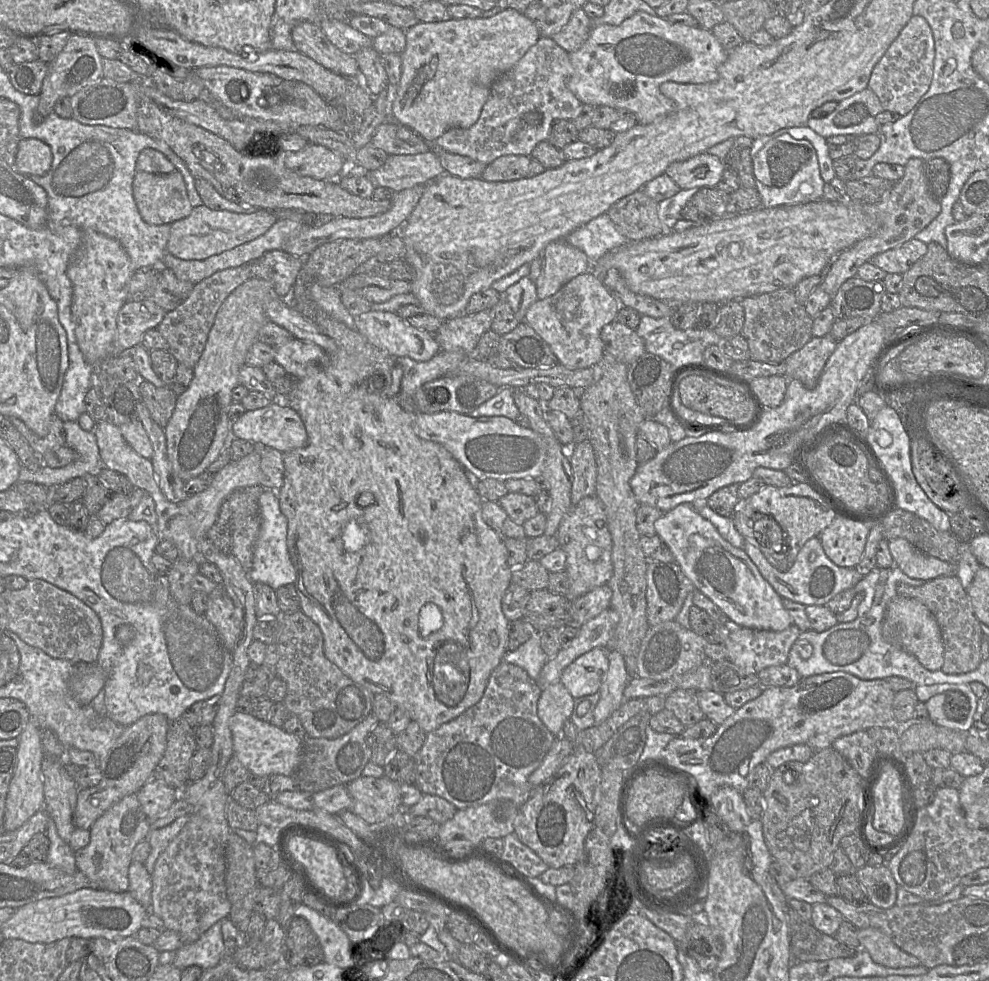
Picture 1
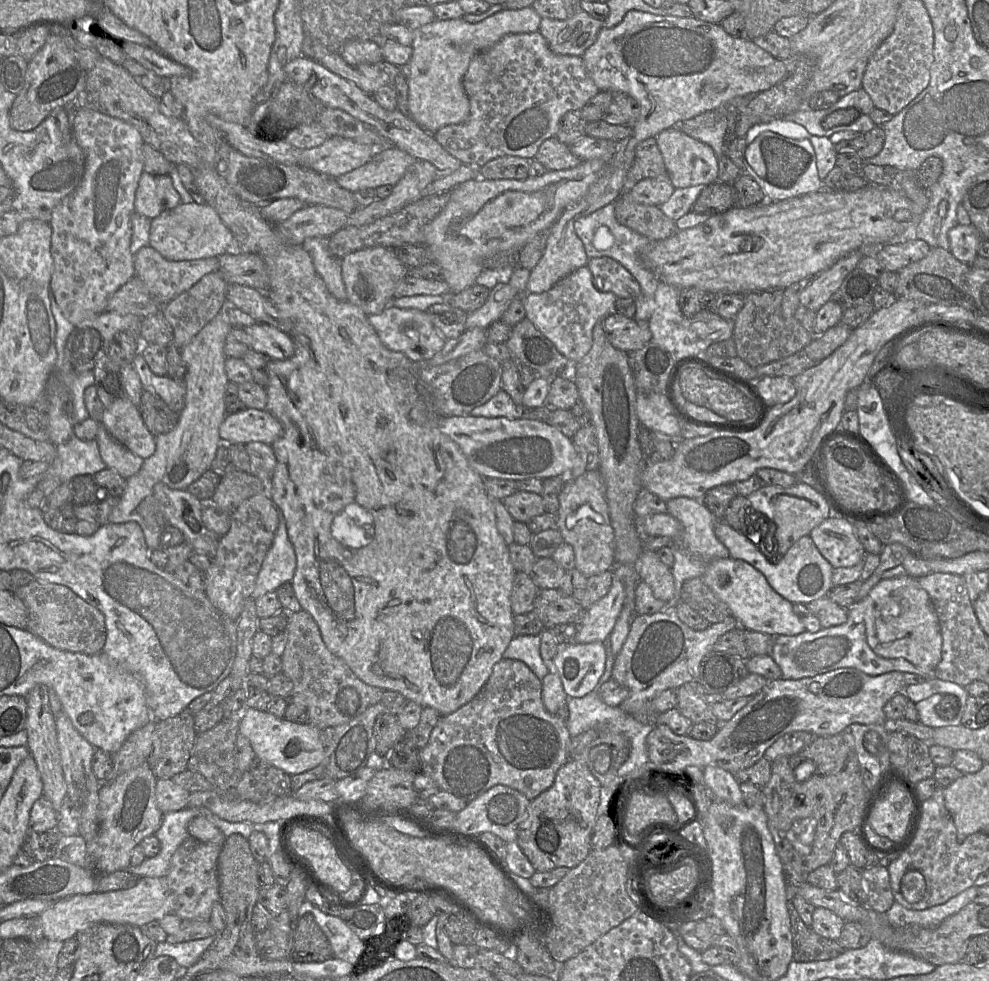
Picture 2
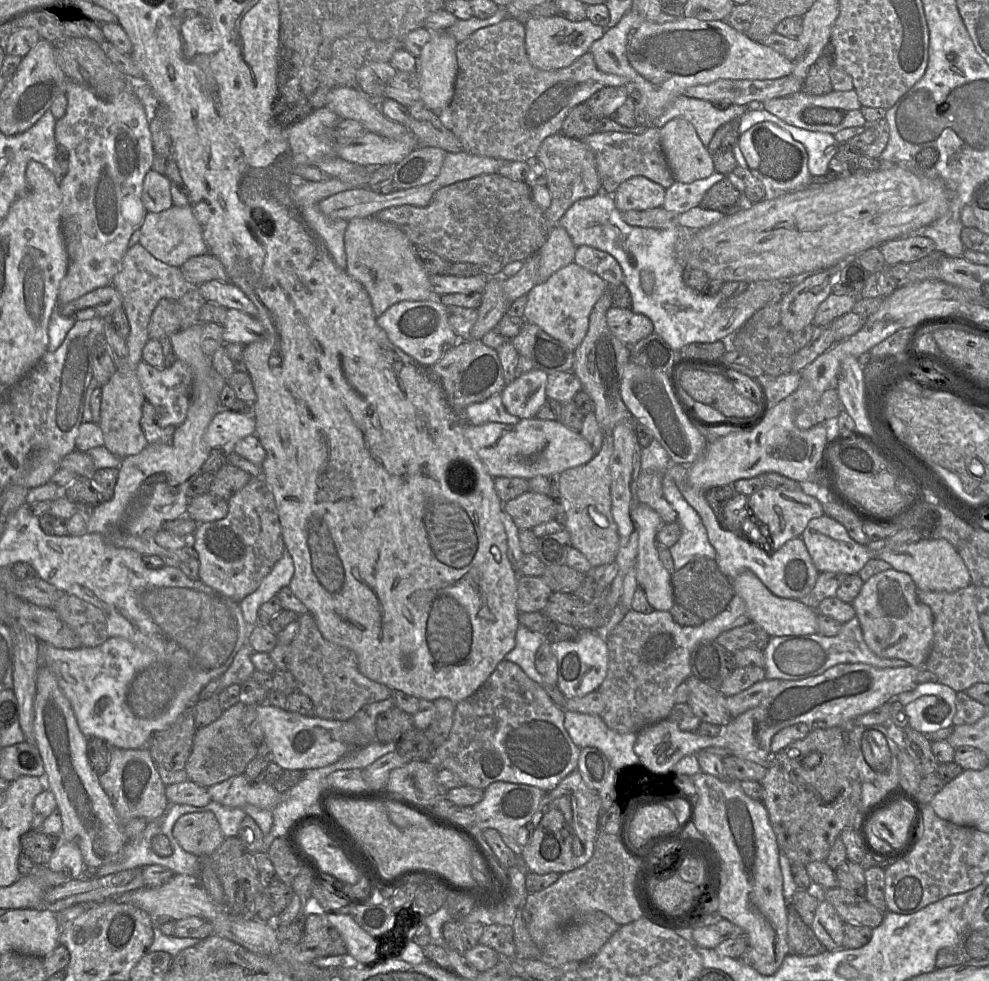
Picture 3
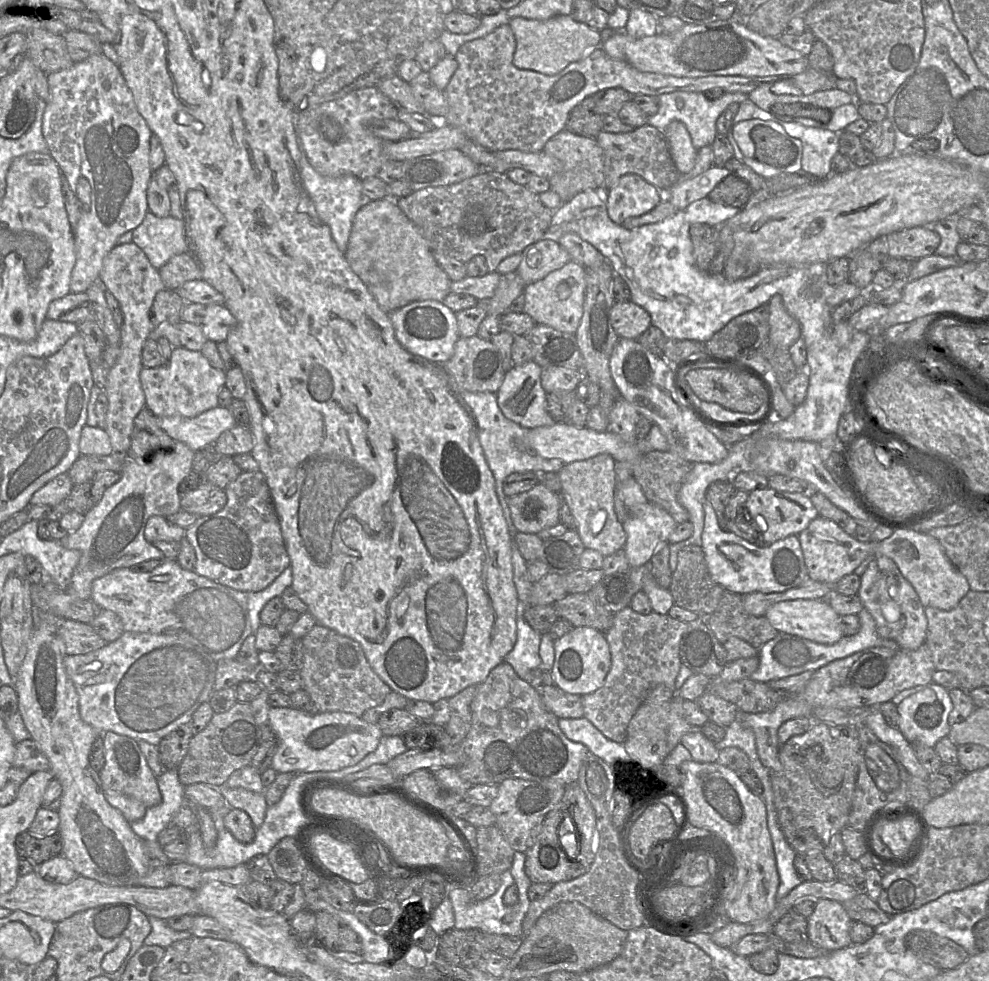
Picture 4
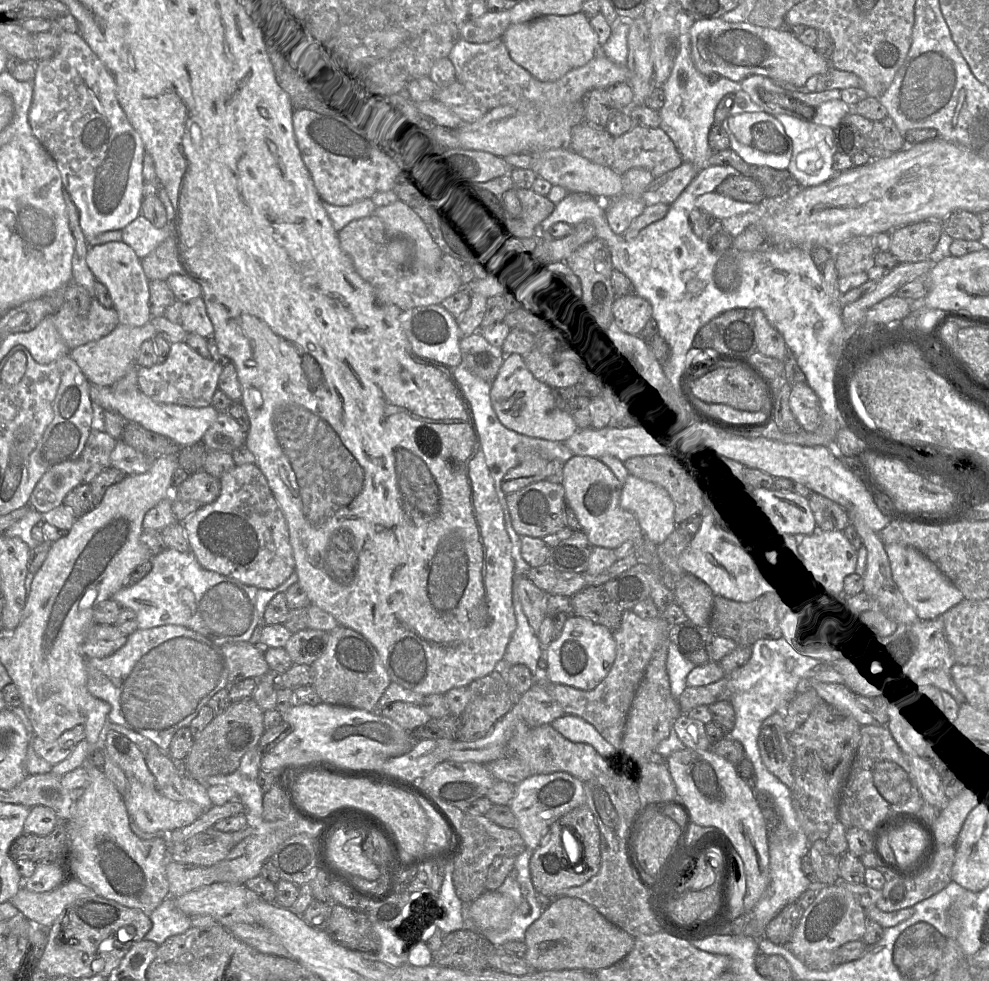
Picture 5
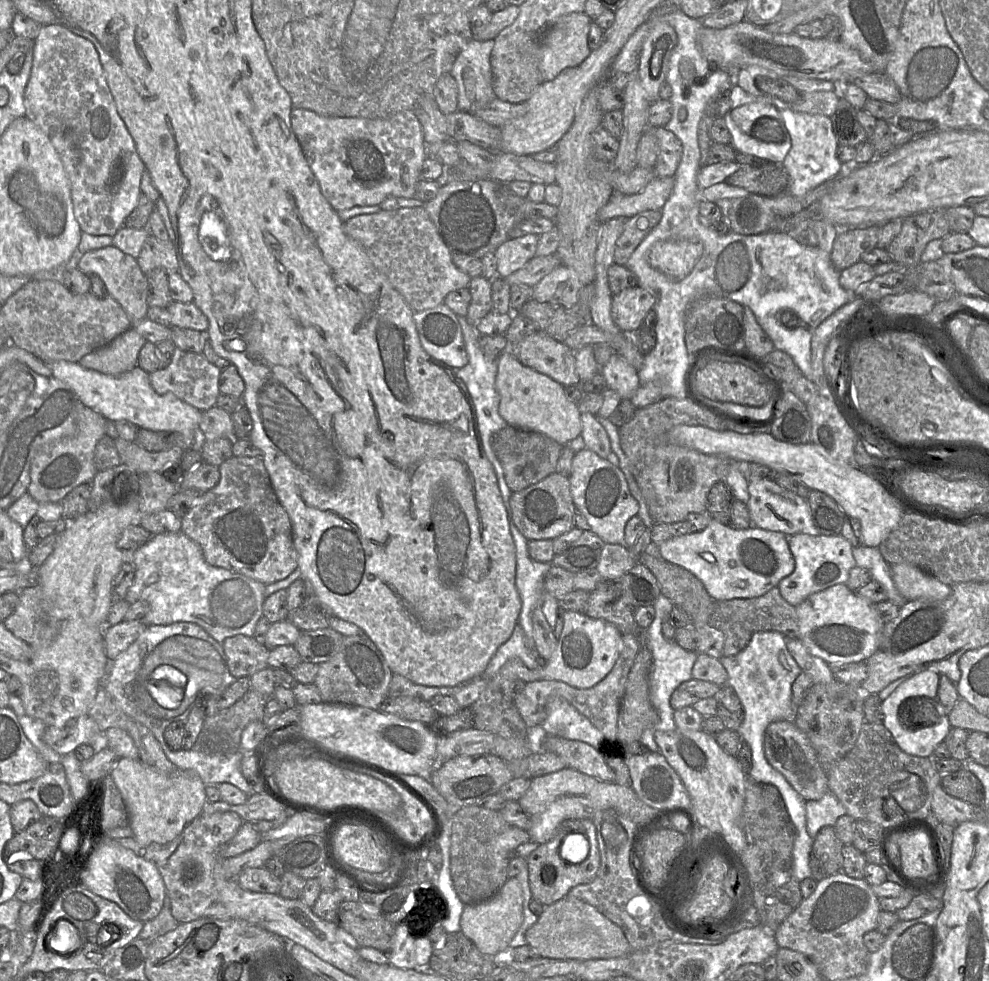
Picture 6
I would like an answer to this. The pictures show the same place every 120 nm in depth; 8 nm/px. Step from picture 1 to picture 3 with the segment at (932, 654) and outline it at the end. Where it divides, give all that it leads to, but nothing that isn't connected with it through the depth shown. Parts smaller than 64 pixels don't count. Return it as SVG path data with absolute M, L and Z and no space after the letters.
M890 568L864 582L852 605L860 621L864 640L871 651L881 658L901 659L911 666L924 668L933 642L934 617L930 607L921 603L917 594L917 586L909 574Z

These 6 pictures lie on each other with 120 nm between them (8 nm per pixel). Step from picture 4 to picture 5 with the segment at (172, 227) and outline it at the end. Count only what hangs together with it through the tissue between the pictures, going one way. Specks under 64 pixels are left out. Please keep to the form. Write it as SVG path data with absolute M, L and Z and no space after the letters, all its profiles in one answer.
M140 214L122 229L122 242L128 244L141 260L172 234L170 227L156 228Z

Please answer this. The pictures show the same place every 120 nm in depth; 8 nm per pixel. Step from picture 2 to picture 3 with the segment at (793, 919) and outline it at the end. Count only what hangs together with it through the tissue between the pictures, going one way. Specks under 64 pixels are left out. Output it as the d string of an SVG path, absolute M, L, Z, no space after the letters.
M786 901L786 910L788 953L814 956L826 951L812 929L802 921L791 901Z

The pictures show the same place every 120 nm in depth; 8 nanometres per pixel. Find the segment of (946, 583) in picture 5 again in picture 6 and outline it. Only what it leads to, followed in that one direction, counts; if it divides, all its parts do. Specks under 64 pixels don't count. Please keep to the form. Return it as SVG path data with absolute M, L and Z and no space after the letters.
M909 564L891 565L892 579L901 595L907 600L943 600L952 586Z

